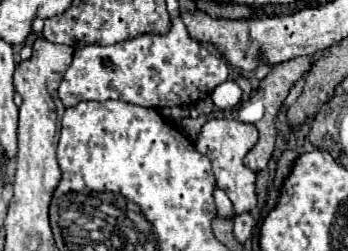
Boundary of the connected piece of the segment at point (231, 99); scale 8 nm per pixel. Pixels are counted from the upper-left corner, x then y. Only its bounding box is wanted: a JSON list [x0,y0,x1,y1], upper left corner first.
[210,81,242,109]

